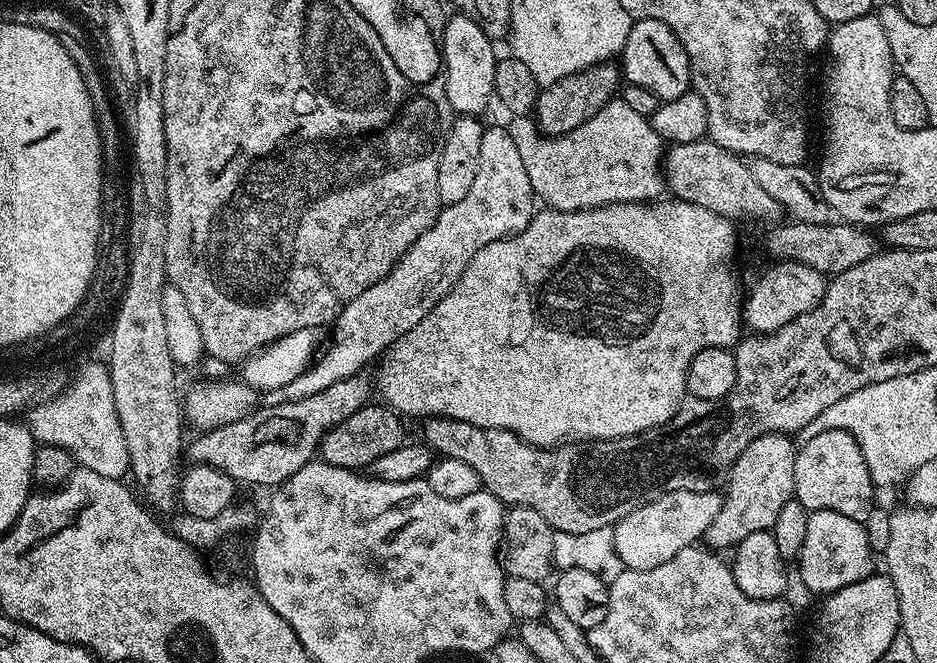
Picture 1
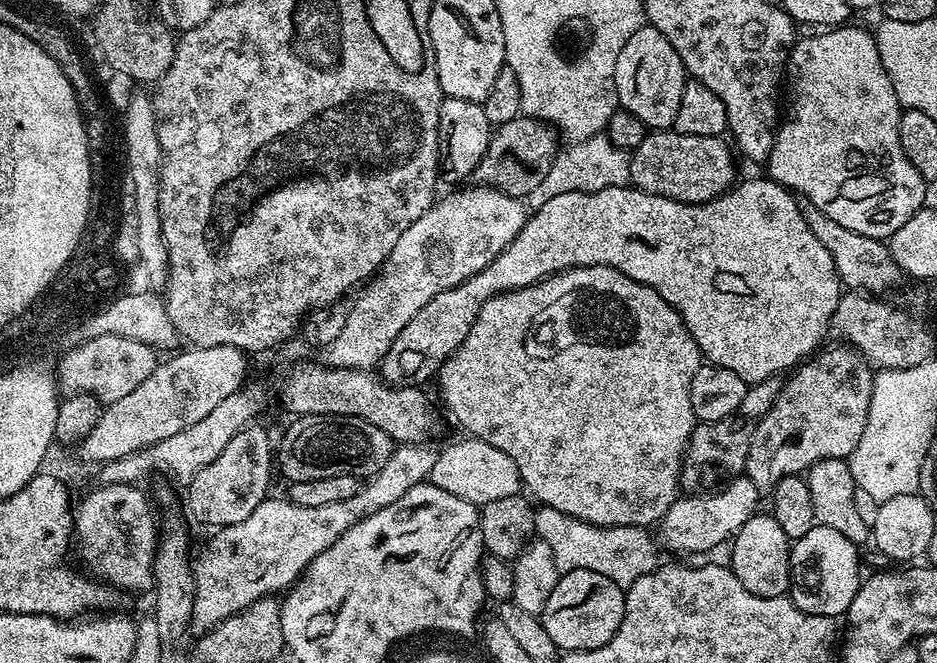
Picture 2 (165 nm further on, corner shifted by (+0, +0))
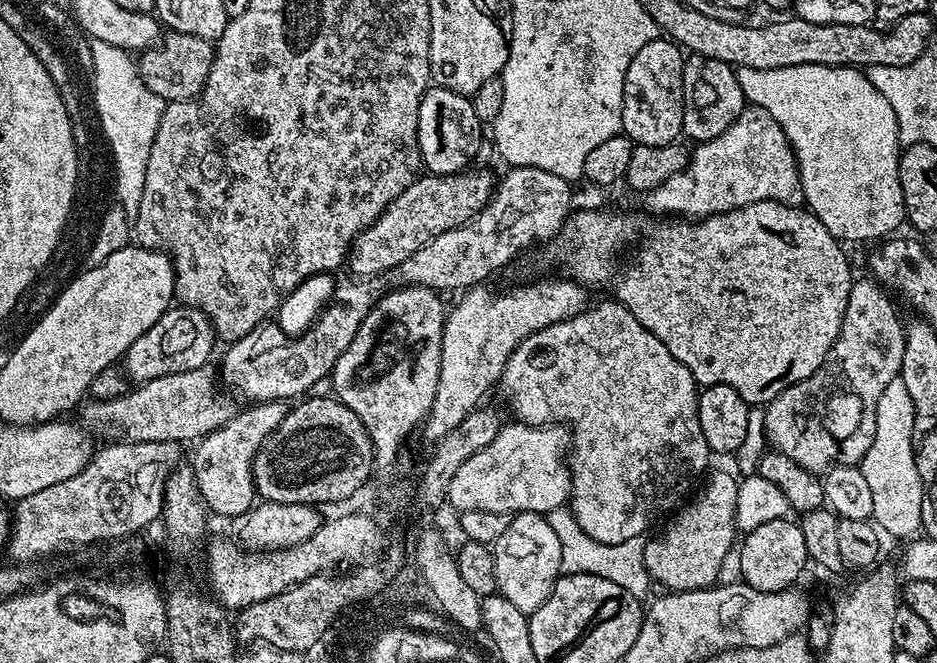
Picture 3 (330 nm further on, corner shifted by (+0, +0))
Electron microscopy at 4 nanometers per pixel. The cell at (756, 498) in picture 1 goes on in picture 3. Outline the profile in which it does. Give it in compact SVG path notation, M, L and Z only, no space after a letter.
M853 279L846 314L842 318L842 330L834 342L831 355L817 372L810 374L810 378L782 390L782 394L778 394L764 408L764 435L775 451L794 458L798 466L817 474L835 463L859 465L864 459L866 450L870 450L874 442L878 398L882 398L886 386L899 377L902 366L904 324L896 317L891 299L893 297L875 280Z

